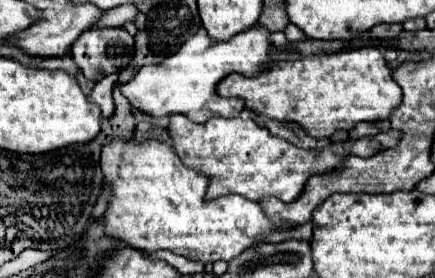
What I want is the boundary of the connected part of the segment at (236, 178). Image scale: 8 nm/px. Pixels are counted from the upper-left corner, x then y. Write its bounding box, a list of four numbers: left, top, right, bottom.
[168,114,345,202]

